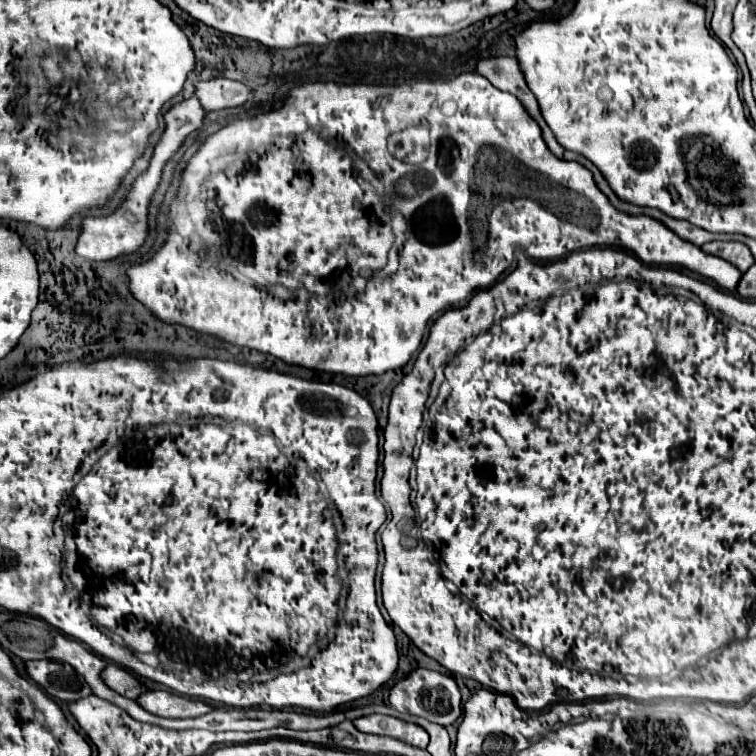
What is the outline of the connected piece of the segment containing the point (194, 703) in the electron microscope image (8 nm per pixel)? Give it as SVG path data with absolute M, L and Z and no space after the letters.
M155 689L141 693L137 697L139 705L147 709L149 713L155 713L157 717L169 717L169 719L187 719L187 717L199 717L205 715L211 707L199 699L187 699L171 691Z

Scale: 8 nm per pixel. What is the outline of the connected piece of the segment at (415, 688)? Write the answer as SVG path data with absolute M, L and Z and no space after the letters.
M415 669L403 681L395 683L393 689L389 691L389 703L399 713L425 717L427 721L439 723L443 727L455 723L457 717L461 715L461 693L457 689L457 683L449 675L429 671L429 669Z

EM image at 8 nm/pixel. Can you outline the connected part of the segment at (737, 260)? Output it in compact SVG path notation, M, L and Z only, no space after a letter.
M711 241L711 243L703 245L701 251L729 261L741 273L745 273L755 263L753 257L751 257L751 253L749 253L749 249L747 249L747 245L743 245L739 241Z

